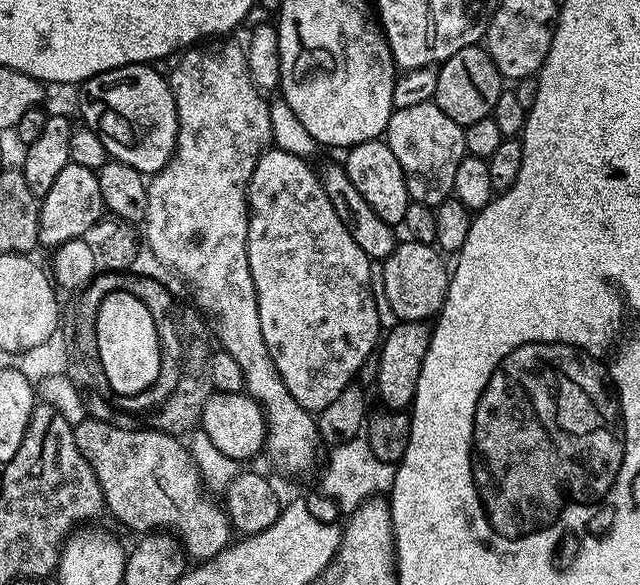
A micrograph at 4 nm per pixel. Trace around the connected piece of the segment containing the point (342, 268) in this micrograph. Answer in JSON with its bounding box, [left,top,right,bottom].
[246,148,380,411]

